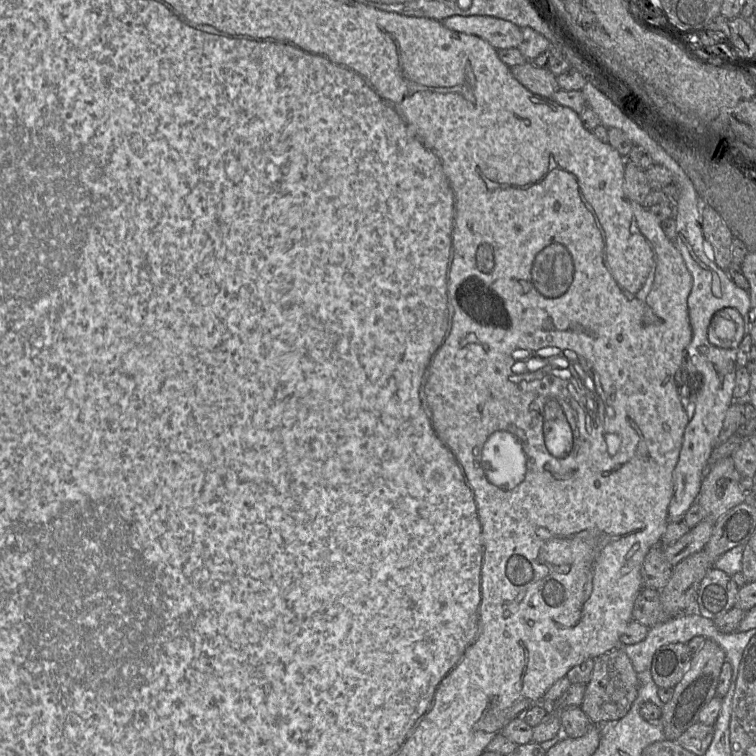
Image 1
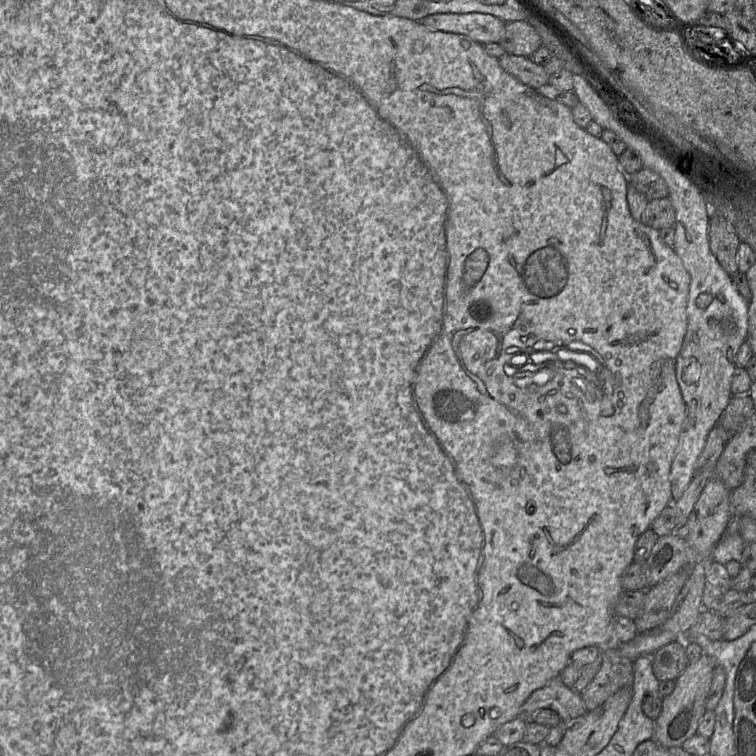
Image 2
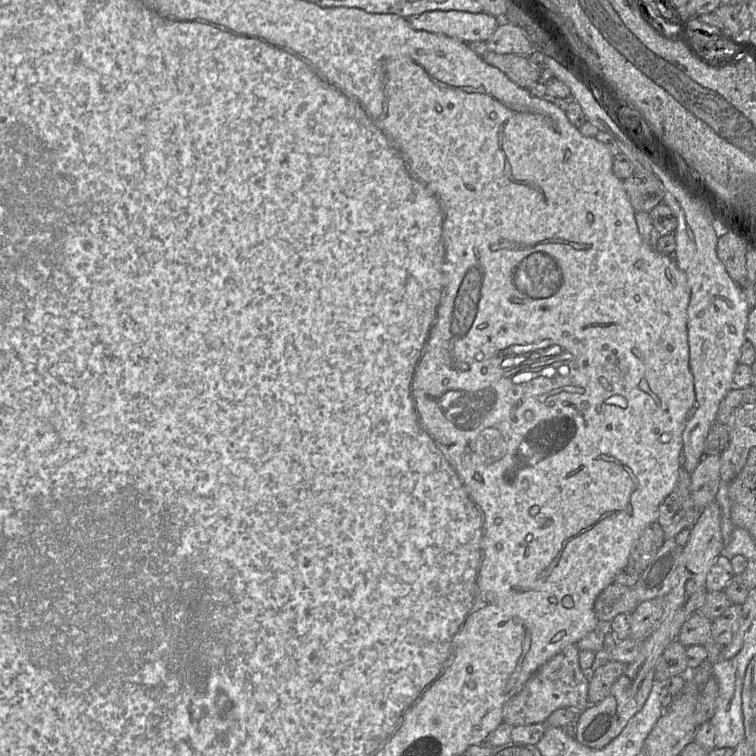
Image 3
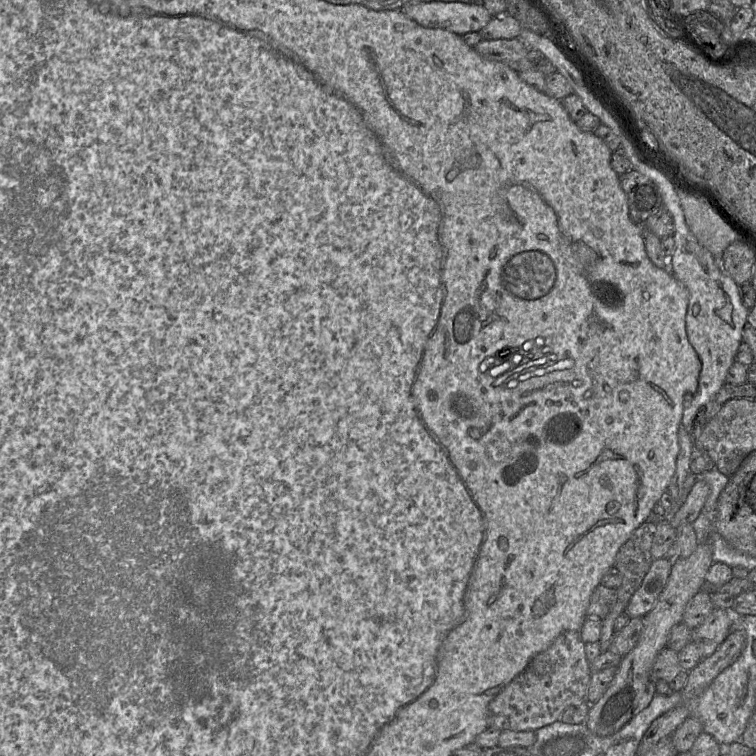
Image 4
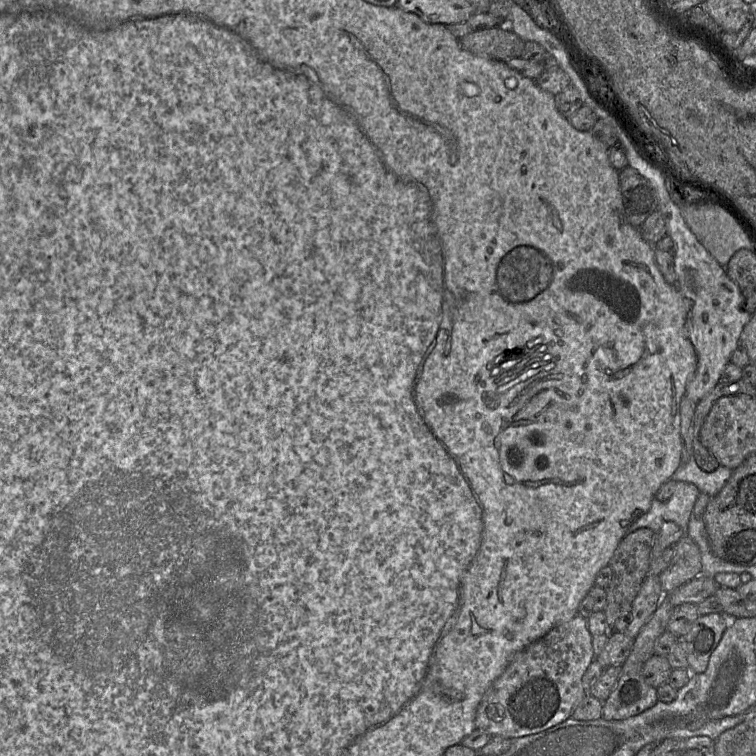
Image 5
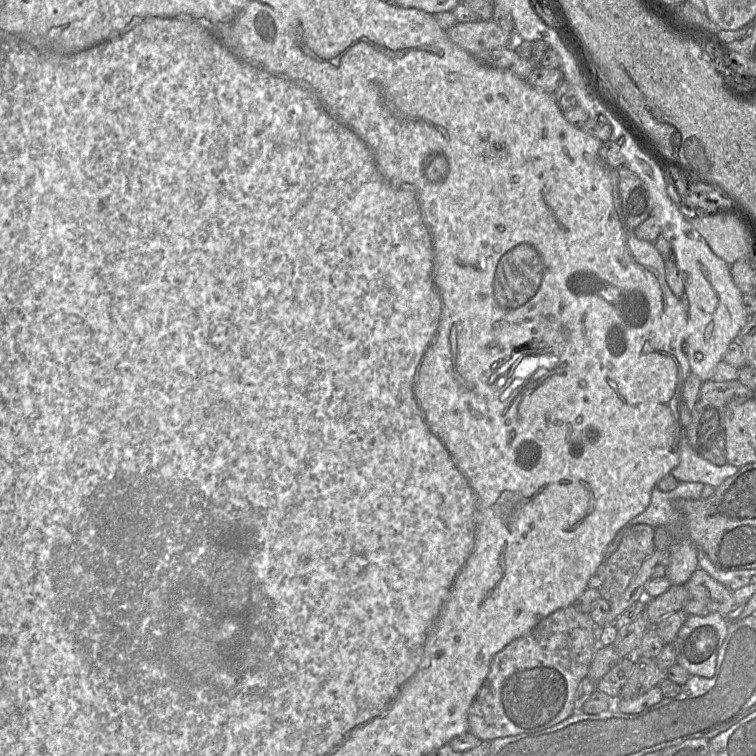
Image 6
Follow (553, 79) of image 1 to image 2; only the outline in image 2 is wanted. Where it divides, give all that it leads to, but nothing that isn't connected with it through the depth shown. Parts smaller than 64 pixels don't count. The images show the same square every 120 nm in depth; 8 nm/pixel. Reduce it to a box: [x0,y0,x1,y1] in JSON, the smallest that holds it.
[498,53,550,89]

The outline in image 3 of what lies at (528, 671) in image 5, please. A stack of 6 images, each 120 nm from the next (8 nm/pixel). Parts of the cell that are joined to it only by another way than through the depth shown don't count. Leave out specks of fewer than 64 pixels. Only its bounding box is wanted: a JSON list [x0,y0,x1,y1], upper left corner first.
[503,644,590,726]

